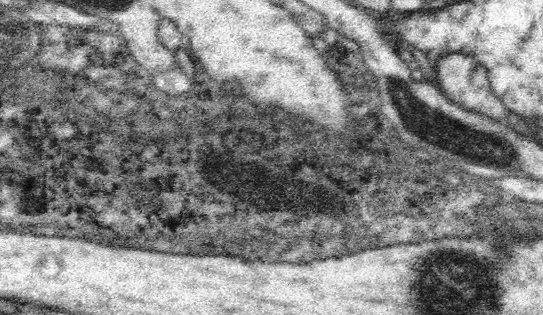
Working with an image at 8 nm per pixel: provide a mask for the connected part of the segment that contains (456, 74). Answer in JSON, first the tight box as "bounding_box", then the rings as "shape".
{"bounding_box":[432,52,508,126],"shape":[[[456,52],[443,55],[435,63],[435,77],[432,80],[441,88],[441,92],[450,102],[460,105],[471,113],[492,118],[493,121],[507,126],[508,111],[502,101],[498,100],[498,97],[492,93],[486,68],[474,58]]]}

